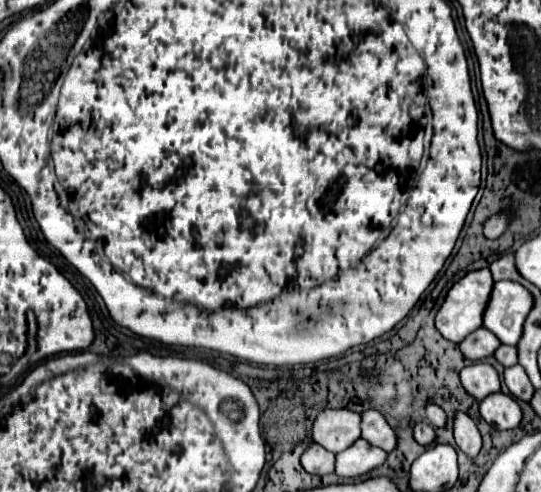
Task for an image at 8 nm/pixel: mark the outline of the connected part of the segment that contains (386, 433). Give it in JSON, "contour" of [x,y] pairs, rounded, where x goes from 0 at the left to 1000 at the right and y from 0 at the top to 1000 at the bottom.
{"contour":[[[680,831],[669,839],[669,892],[684,904],[710,913],[713,921],[732,913],[732,880],[710,852],[710,843],[695,831]]]}

